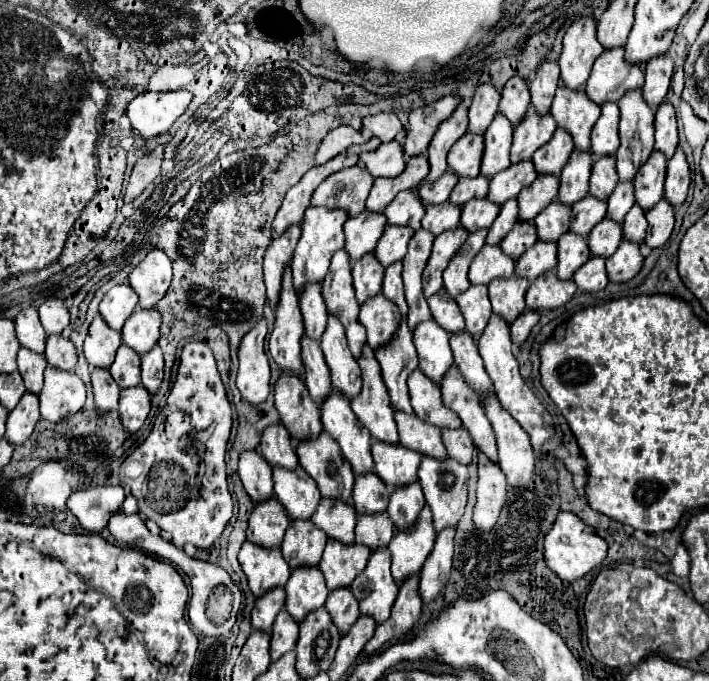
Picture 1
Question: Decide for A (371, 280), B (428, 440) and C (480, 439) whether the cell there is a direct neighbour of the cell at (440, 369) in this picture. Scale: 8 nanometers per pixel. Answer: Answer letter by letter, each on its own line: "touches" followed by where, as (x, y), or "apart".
A: apart
B: apart
C: touches (446, 374)

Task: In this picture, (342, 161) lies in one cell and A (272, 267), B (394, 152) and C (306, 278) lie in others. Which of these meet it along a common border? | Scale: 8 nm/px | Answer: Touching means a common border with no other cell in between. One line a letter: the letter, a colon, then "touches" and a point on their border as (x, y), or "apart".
A: touches (286, 231)
B: touches (367, 152)
C: touches (303, 214)

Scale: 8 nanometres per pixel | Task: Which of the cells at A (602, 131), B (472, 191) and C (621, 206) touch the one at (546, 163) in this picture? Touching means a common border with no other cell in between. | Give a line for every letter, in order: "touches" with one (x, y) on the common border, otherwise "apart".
A: apart
B: apart
C: apart

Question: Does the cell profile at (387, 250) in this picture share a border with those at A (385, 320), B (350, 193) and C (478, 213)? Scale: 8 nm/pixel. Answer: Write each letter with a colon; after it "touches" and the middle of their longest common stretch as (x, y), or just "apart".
A: apart
B: apart
C: apart

